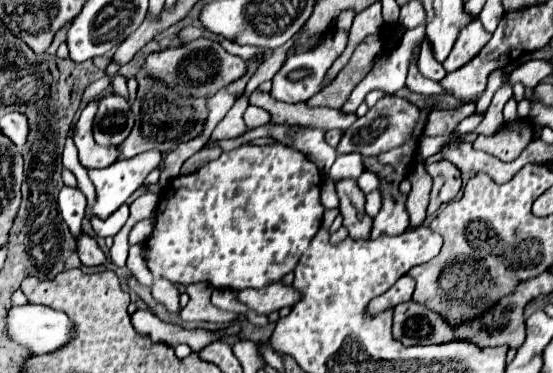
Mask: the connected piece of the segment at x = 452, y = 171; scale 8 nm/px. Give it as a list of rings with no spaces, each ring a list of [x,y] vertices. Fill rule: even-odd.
[[[439,160],[429,164],[427,172],[433,176],[433,190],[427,214],[433,214],[441,204],[447,204],[457,196],[463,182],[459,168],[455,168],[449,160]]]

